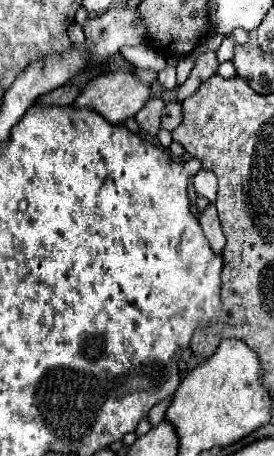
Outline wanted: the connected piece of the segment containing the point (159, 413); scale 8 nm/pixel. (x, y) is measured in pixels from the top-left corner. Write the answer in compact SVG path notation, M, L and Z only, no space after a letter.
M163 400L163 402L159 402L159 404L155 404L153 408L151 408L151 412L149 412L149 422L151 422L151 426L157 426L157 424L161 424L163 420L165 420L165 410L167 410L167 406L169 406L169 402L171 400Z

